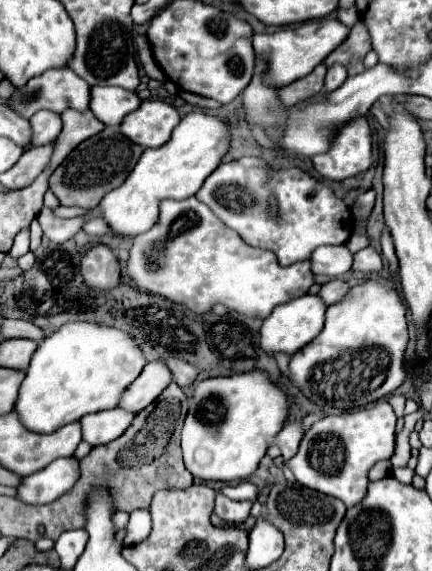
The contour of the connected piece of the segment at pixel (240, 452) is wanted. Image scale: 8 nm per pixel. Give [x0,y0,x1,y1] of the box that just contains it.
[182,371,286,481]

